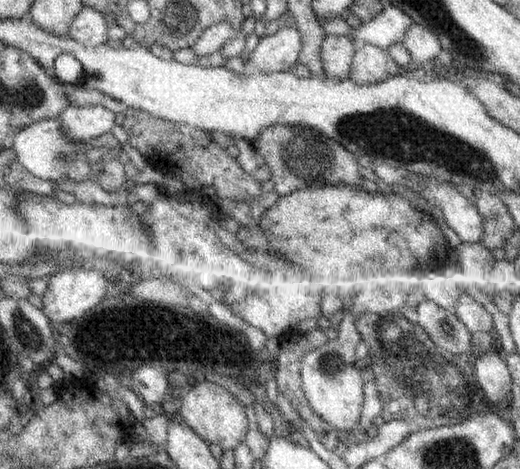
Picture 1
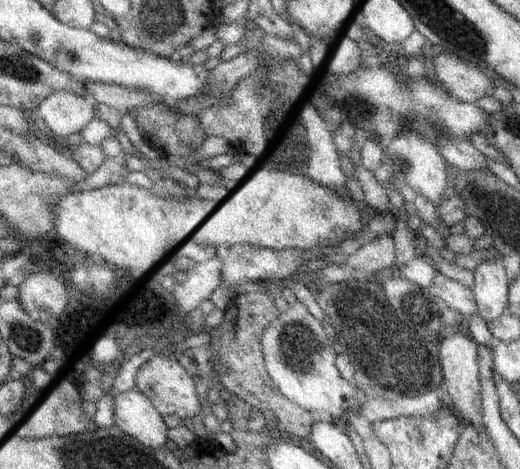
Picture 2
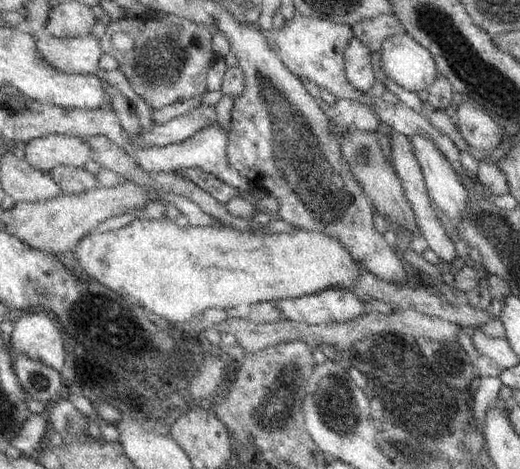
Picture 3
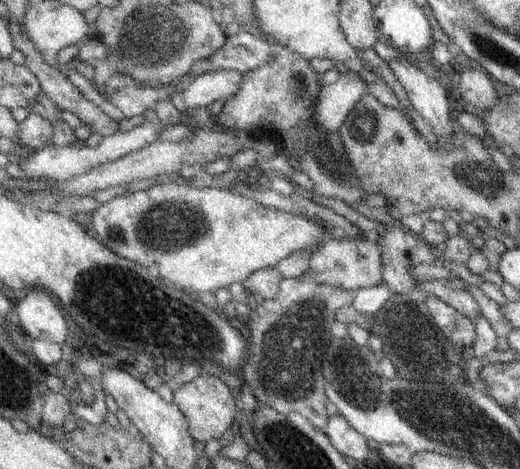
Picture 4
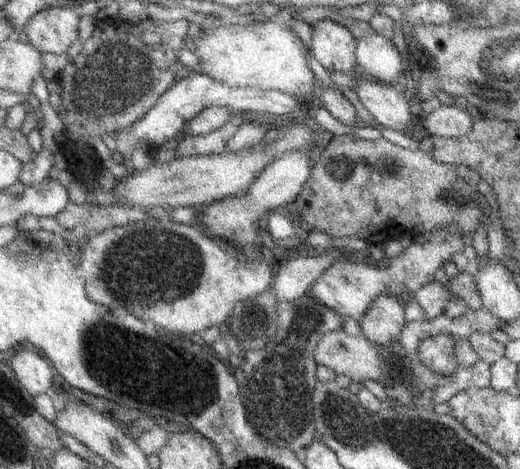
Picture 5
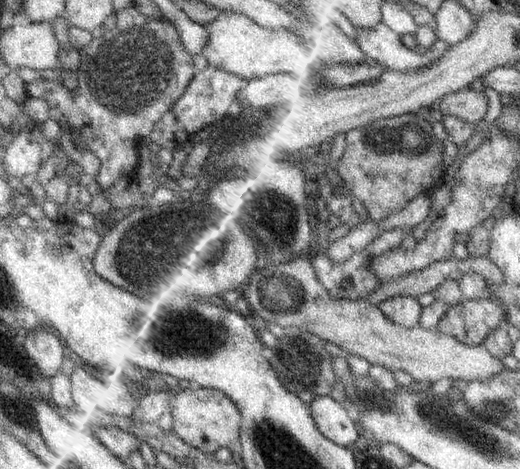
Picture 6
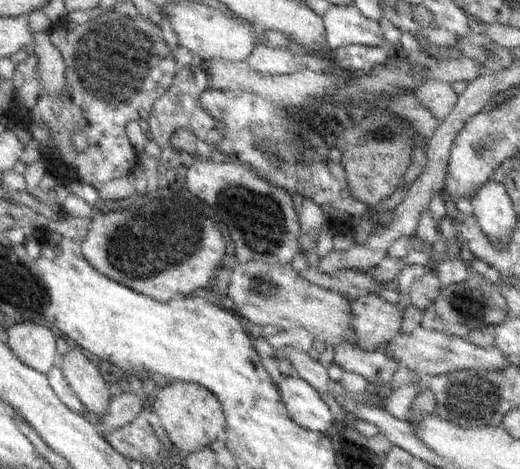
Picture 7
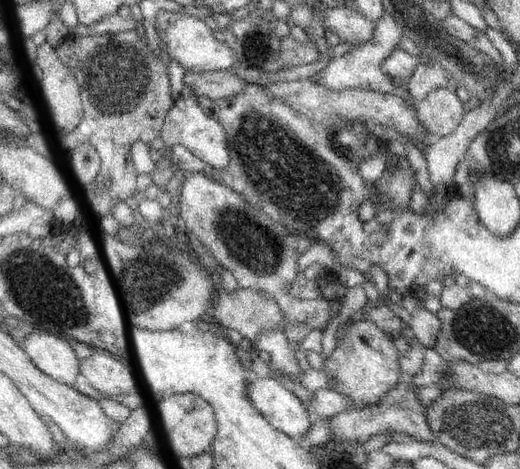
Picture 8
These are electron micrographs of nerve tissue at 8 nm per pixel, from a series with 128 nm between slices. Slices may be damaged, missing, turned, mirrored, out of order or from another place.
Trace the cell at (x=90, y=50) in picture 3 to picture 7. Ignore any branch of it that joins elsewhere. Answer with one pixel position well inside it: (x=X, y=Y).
(x=3, y=37)

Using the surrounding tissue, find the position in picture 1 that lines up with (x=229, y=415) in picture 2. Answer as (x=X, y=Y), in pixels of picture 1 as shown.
(x=270, y=443)

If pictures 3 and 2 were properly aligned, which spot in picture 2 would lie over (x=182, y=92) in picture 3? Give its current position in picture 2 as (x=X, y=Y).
(x=173, y=57)

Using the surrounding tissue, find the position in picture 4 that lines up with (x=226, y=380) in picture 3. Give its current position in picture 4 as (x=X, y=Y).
(x=232, y=345)

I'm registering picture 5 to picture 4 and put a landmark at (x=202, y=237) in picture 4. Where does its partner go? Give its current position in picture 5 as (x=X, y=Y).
(x=184, y=276)

